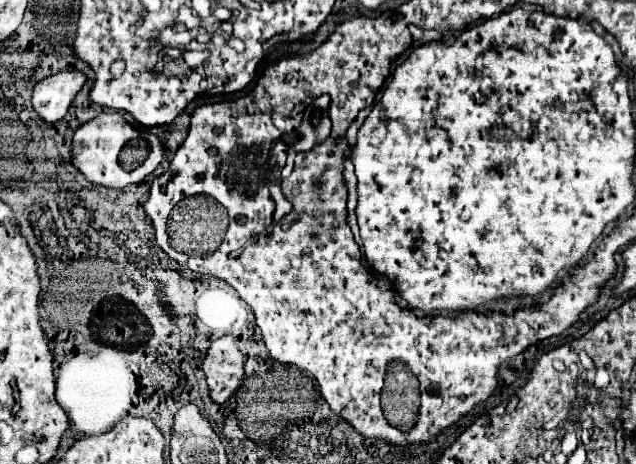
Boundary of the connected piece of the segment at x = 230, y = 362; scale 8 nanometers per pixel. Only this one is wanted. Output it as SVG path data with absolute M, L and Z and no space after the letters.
M231 335L211 343L203 361L203 373L207 377L211 401L225 403L235 393L243 379L243 355Z

